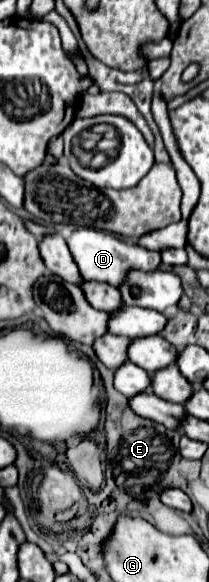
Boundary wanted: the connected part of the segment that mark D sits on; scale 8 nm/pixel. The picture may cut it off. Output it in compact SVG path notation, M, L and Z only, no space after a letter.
M78 227L67 238L67 246L71 250L75 264L79 266L83 280L97 280L97 282L107 282L113 286L119 286L125 280L127 270L131 270L131 268L151 272L151 270L157 270L157 266L161 264L161 252L151 252L147 248L127 244L121 238L115 238L111 234L105 234L101 230L93 230L93 228Z

